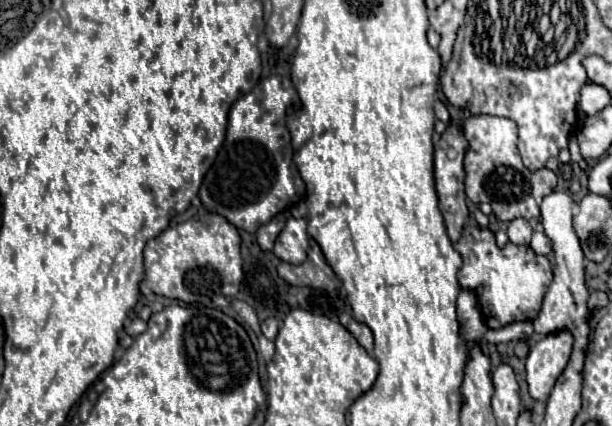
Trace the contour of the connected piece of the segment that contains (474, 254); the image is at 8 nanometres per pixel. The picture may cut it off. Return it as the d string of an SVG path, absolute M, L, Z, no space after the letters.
M464 226L462 238L454 244L454 248L462 256L462 268L458 270L458 282L462 288L476 292L478 306L482 310L482 318L488 328L502 328L510 322L534 320L538 316L542 298L552 282L552 266L546 256L532 254L530 246L516 246L510 242L504 248L498 248L494 234L488 228L474 228L474 226Z

